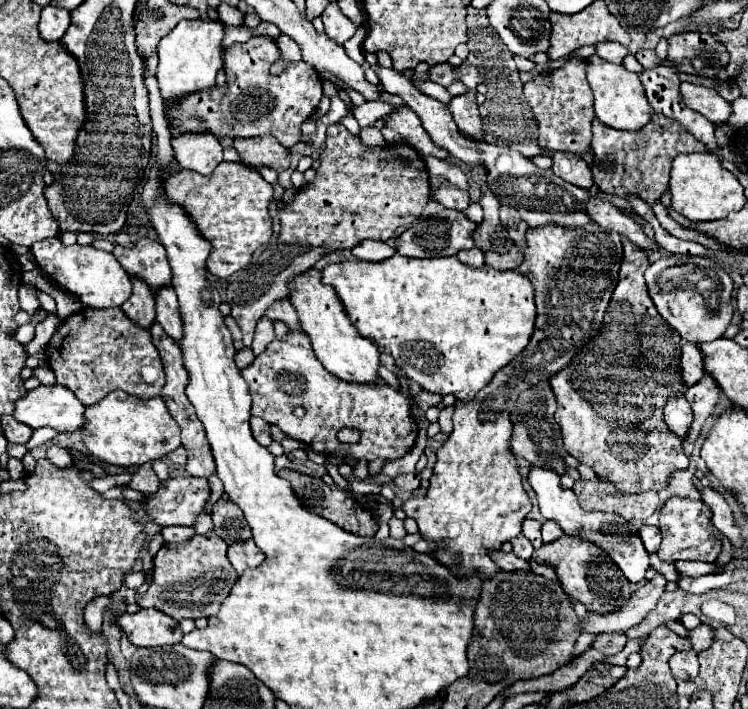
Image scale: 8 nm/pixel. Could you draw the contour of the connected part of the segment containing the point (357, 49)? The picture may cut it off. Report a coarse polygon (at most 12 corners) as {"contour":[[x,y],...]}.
{"contour":[[360,26],[343,45],[346,54],[359,64],[365,62],[361,49],[367,28]]}

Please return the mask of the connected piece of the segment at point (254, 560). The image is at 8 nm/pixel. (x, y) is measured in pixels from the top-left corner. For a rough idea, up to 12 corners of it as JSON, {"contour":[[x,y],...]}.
{"contour":[[254,540],[234,542],[228,560],[238,574],[264,562]]}

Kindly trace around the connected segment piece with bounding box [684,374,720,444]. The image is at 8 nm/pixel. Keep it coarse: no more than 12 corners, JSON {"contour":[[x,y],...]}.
{"contour":[[706,374],[684,396],[694,410],[694,422],[684,440],[694,444],[720,390]]}

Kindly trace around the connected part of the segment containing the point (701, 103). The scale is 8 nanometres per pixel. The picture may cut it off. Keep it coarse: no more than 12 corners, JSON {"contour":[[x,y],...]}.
{"contour":[[680,82],[688,108],[712,124],[726,122],[730,102],[716,90]]}

